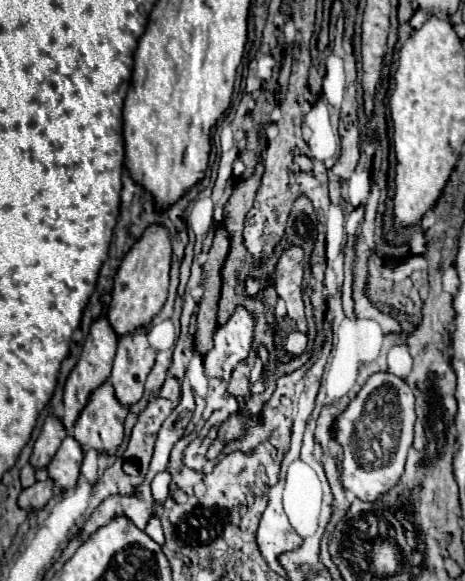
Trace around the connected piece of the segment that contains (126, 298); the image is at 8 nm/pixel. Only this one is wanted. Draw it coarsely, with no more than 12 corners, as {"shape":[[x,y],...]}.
{"shape":[[150,226],[124,256],[108,322],[146,328],[168,294],[170,232]]}

